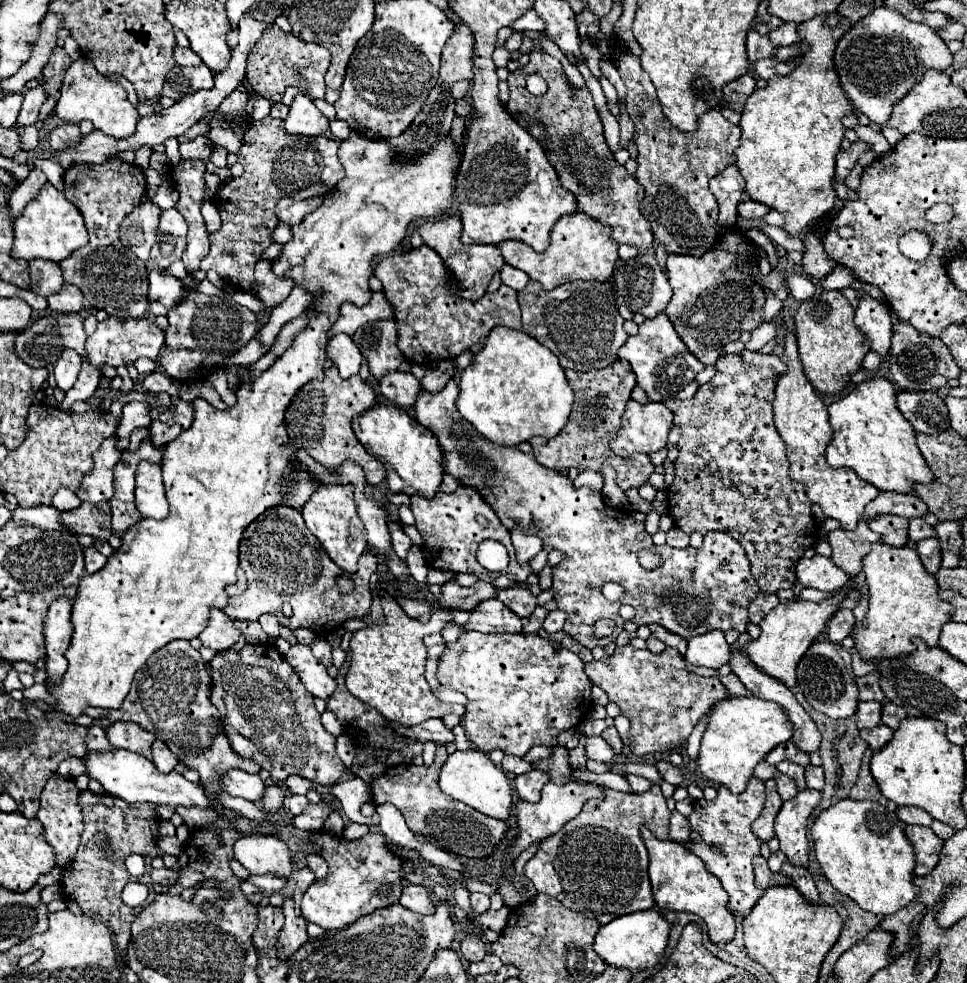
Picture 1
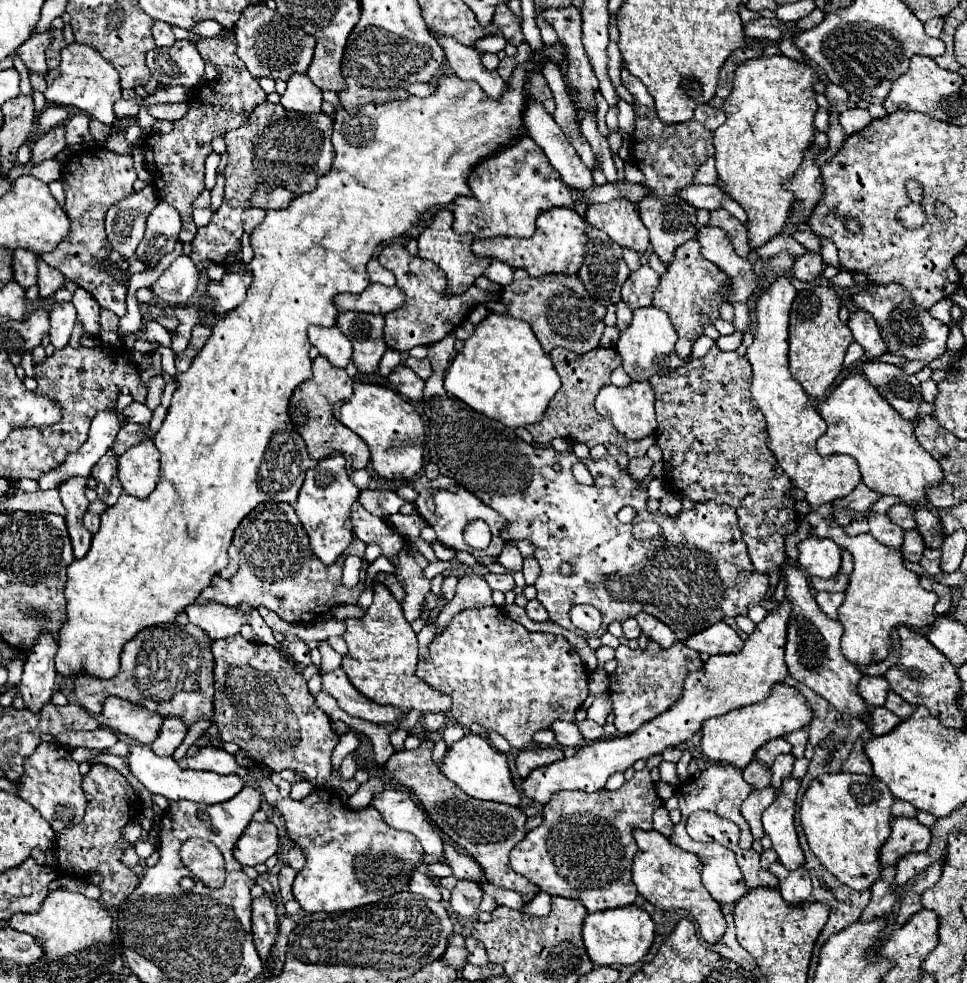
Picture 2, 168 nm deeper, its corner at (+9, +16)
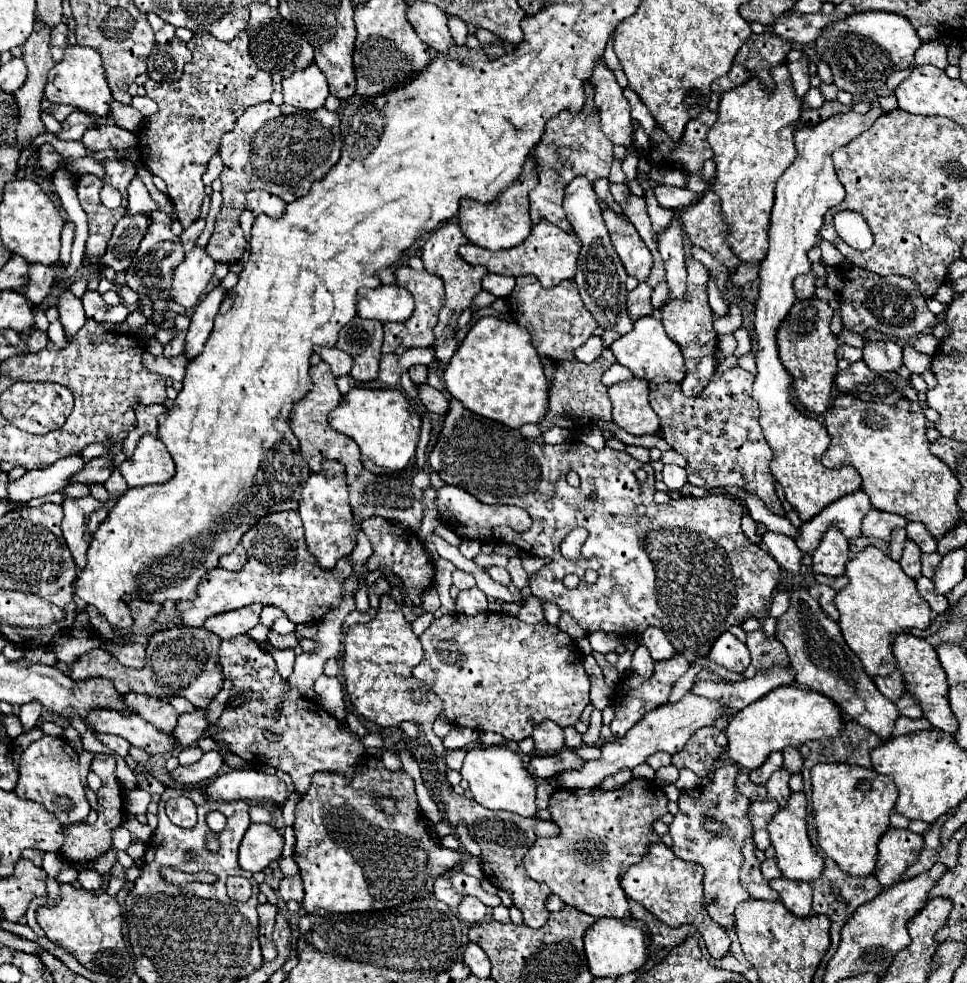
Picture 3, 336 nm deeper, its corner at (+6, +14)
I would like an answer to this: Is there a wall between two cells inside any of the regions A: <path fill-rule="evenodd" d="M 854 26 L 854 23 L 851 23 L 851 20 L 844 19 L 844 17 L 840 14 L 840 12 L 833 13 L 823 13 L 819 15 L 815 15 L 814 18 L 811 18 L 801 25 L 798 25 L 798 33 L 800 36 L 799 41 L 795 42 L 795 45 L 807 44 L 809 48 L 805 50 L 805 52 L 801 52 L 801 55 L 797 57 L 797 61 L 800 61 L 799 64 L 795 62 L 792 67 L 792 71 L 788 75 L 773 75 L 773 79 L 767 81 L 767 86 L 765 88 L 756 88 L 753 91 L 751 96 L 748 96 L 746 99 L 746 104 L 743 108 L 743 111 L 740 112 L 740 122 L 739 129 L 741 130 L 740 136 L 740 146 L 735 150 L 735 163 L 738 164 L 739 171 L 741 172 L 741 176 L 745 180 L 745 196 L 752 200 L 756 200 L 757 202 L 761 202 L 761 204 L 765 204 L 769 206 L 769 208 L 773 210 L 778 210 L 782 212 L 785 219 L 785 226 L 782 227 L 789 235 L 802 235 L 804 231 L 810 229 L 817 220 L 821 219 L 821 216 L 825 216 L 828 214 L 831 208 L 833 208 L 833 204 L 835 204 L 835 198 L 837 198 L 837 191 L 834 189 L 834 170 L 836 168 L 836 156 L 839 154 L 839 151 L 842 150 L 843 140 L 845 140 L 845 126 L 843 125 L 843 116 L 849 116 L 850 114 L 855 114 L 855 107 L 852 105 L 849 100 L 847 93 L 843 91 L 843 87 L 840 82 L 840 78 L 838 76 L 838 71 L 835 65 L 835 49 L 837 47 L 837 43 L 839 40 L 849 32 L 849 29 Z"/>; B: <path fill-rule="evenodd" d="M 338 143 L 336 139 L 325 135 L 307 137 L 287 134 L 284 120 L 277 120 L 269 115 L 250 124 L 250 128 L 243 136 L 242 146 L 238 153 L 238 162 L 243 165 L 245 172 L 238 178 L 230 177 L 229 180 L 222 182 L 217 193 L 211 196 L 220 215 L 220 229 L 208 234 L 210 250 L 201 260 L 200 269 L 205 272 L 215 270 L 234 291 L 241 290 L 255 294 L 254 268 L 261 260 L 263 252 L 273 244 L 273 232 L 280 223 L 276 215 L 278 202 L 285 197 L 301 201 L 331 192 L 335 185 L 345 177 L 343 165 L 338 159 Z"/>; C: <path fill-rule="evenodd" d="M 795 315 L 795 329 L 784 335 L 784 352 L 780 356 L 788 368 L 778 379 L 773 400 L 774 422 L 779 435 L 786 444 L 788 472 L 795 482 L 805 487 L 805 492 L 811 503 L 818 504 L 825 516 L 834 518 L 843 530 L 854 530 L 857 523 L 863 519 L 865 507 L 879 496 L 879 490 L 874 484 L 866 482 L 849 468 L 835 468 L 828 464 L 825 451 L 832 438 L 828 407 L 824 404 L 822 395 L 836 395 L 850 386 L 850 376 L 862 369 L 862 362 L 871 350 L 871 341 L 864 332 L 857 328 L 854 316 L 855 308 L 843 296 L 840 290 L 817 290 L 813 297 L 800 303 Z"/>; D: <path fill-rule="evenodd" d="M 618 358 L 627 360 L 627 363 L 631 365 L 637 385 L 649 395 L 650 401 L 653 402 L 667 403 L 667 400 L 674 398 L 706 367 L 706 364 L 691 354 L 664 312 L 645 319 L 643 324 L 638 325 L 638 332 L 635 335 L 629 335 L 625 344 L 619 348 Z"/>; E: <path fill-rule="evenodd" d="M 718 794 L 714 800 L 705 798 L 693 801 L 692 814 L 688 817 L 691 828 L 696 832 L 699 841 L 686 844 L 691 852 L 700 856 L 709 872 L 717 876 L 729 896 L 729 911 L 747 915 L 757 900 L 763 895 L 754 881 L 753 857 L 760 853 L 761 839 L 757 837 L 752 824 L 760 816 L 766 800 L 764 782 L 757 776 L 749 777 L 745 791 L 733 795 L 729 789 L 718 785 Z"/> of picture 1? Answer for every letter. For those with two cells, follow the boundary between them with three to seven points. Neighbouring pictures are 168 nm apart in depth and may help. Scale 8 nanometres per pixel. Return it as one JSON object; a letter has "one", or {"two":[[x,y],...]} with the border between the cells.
{"A":"one","B":"one","C":{"two":[[792,331],[797,346],[797,359],[802,367],[803,375],[821,395]]},"D":"one","E":"one"}

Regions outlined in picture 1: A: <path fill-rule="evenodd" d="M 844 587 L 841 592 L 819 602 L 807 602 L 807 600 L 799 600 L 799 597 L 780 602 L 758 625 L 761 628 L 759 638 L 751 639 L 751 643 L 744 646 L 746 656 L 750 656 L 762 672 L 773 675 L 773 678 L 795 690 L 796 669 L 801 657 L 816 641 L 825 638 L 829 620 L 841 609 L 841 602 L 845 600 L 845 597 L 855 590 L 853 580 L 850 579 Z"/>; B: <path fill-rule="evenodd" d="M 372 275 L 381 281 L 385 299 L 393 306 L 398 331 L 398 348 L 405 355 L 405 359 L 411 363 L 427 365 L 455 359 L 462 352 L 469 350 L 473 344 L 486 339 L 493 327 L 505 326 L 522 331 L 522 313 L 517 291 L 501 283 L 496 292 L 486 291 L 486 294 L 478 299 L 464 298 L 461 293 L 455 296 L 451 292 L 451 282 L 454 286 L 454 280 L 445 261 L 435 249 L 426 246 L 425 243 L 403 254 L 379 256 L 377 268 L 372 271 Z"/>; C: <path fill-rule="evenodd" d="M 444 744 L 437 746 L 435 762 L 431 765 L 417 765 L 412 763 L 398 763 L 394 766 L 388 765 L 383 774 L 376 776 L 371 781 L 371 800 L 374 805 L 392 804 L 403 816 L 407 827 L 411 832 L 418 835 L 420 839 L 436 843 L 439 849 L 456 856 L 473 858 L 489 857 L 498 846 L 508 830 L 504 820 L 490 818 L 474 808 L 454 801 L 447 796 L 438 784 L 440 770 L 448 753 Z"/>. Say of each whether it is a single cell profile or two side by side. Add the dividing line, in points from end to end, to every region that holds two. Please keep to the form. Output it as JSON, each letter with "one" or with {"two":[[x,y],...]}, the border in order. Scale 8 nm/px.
{"A":"one","B":"one","C":"one"}

